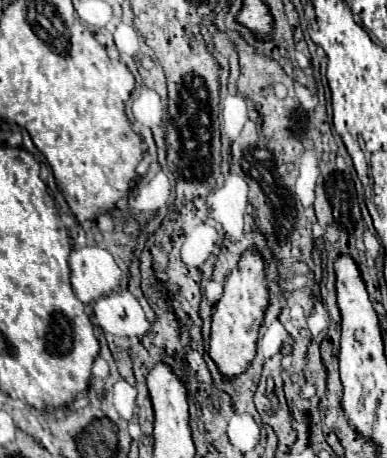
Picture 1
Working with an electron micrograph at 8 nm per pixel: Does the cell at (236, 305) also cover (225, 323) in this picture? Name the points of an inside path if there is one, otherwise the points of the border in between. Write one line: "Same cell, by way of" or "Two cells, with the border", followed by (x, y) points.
Same cell, by way of (224, 313)

